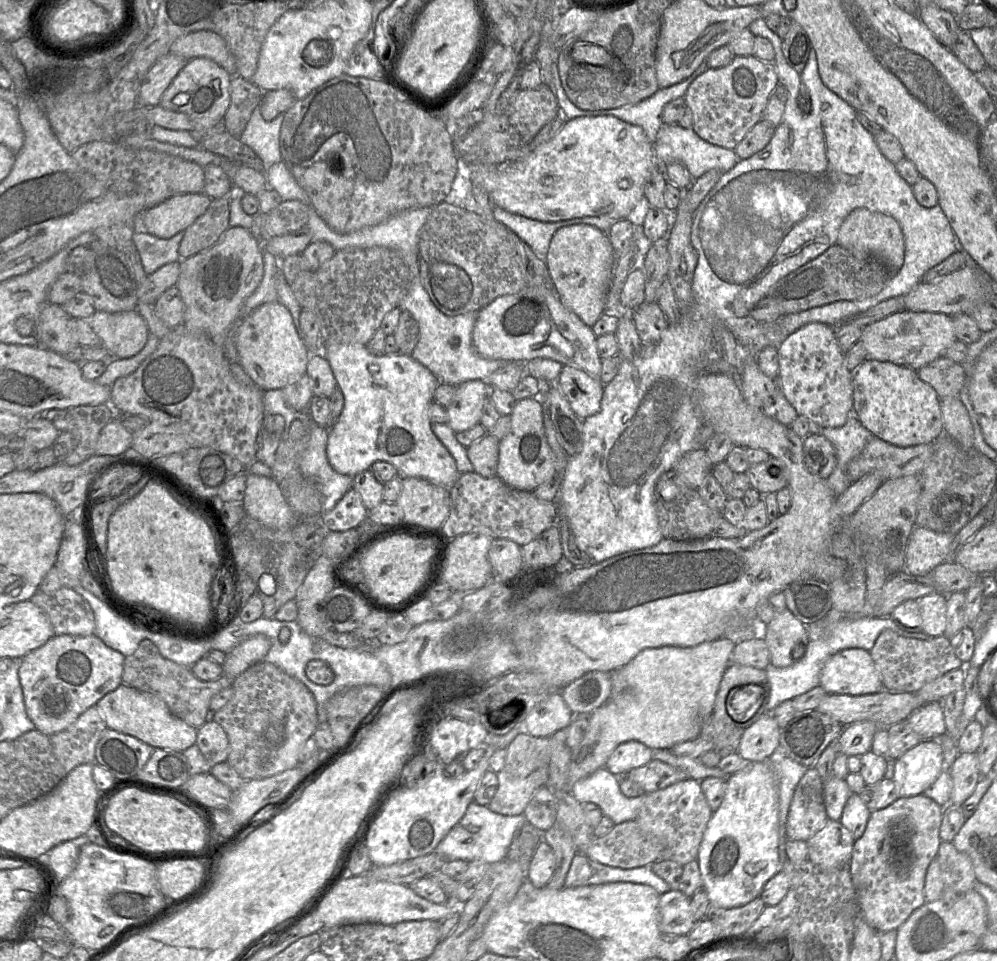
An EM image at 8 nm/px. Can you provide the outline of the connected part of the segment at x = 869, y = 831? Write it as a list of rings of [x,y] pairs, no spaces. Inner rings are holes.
[[[924,794],[900,797],[889,806],[871,812],[862,837],[855,840],[849,869],[857,894],[860,917],[878,933],[898,930],[909,916],[926,902],[926,872],[936,858],[941,843],[942,812],[943,807]]]

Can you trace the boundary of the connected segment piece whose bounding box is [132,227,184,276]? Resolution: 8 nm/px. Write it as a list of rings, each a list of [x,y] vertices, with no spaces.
[[[143,227],[135,231],[132,241],[147,276],[168,263],[182,260],[178,249],[183,236],[184,231],[181,231],[170,238],[162,239],[147,233]]]

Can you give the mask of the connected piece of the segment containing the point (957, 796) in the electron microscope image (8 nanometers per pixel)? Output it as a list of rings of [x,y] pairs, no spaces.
[[[959,753],[950,768],[952,793],[950,803],[962,805],[975,790],[981,776],[975,753]]]

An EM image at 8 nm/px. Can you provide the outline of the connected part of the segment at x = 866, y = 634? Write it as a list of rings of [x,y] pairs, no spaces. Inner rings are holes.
[[[828,613],[821,620],[806,626],[806,632],[808,635],[807,647],[805,648],[805,645],[797,645],[795,647],[793,651],[795,662],[792,665],[778,668],[770,664],[765,668],[769,684],[769,699],[766,706],[767,712],[774,710],[783,701],[792,700],[814,687],[820,686],[820,673],[822,667],[834,654],[849,648],[859,648],[870,652],[880,633],[886,629],[890,629],[898,635],[906,638],[920,640],[931,640],[934,638],[925,633],[912,633],[902,630],[896,625],[890,616],[866,617],[844,615],[837,621],[831,621]]]

